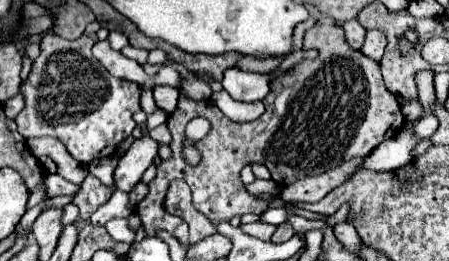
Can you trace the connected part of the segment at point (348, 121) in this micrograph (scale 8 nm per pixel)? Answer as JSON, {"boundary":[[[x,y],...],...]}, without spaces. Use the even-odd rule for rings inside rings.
{"boundary":[[[320,17],[320,21],[304,35],[306,49],[320,51],[316,59],[306,59],[298,63],[288,75],[278,77],[270,85],[268,109],[262,117],[250,123],[232,123],[212,101],[194,101],[180,93],[178,109],[168,117],[168,129],[172,133],[170,149],[172,157],[158,165],[158,175],[150,183],[148,197],[140,203],[138,215],[146,227],[146,235],[154,235],[158,229],[166,229],[176,235],[180,243],[188,245],[188,225],[164,209],[166,189],[172,179],[182,179],[192,189],[192,203],[198,211],[206,213],[211,223],[230,221],[234,215],[244,213],[264,213],[268,203],[258,201],[248,195],[244,183],[240,181],[240,171],[244,165],[262,163],[268,169],[288,171],[288,177],[278,177],[280,181],[292,185],[308,175],[320,175],[328,169],[342,165],[352,157],[366,157],[382,141],[390,139],[404,127],[404,117],[400,113],[400,103],[384,87],[378,61],[354,51],[344,37],[342,23],[334,17]],[[280,93],[288,93],[288,107],[278,107],[276,99]],[[194,117],[206,117],[210,121],[210,133],[196,143],[202,153],[202,163],[198,167],[186,165],[182,157],[184,127]]]}

